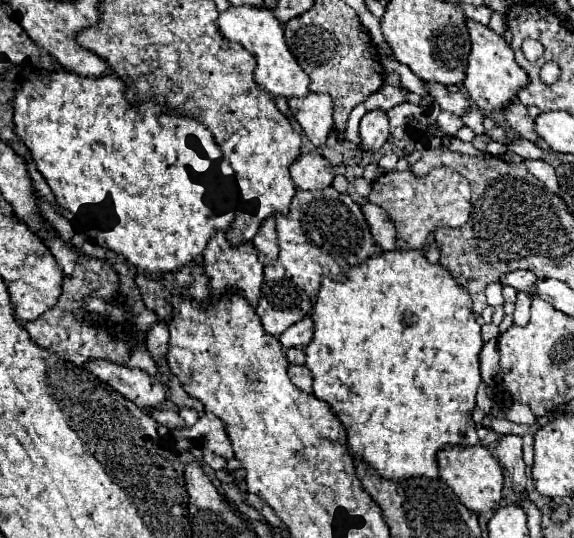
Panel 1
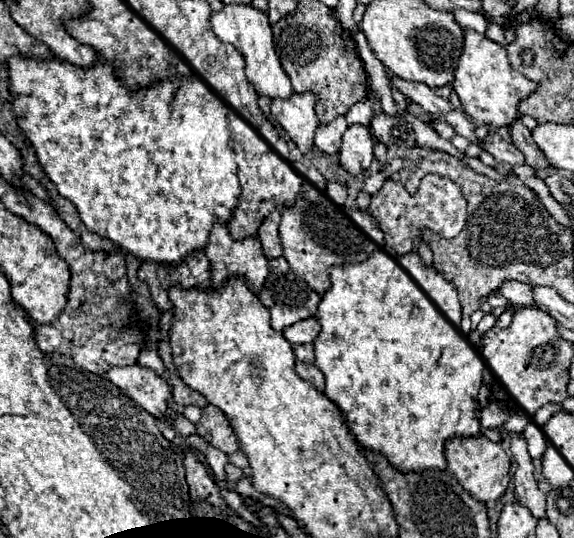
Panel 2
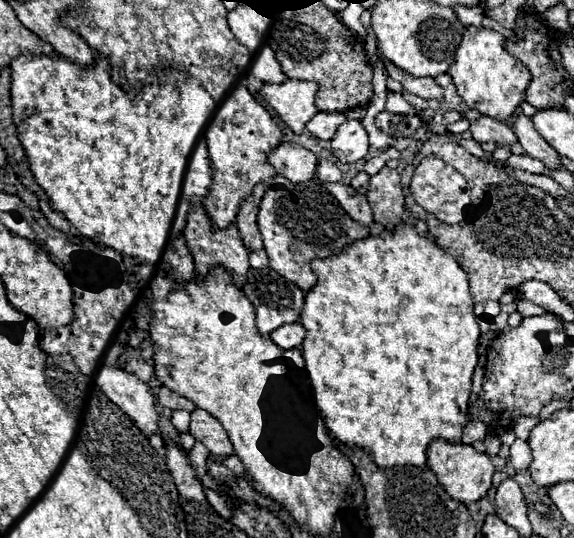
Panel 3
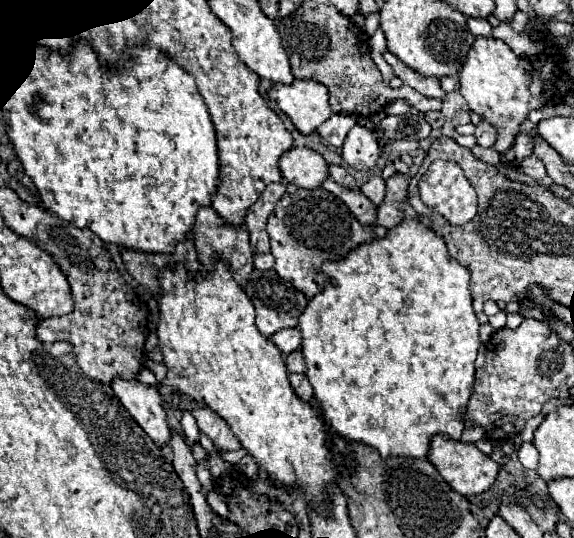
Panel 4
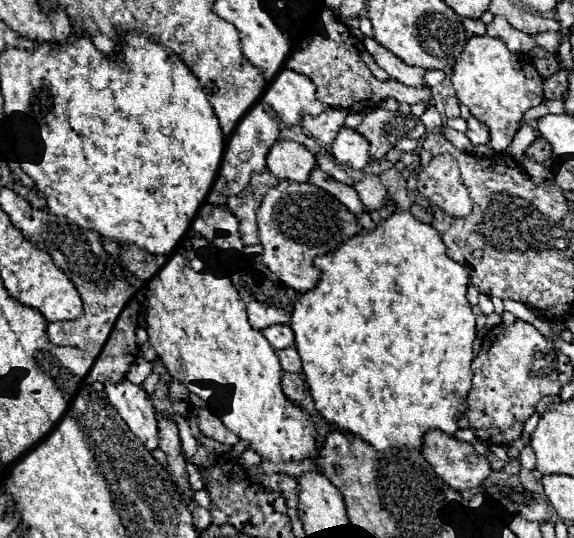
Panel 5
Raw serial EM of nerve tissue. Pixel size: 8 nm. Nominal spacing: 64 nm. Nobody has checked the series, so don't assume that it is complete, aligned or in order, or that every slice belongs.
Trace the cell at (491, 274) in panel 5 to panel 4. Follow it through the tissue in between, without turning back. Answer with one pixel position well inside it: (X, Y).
(521, 236)

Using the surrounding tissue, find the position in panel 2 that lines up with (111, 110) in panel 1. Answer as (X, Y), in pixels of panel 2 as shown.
(117, 105)

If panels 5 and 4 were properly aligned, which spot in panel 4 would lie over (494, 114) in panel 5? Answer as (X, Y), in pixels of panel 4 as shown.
(499, 117)

